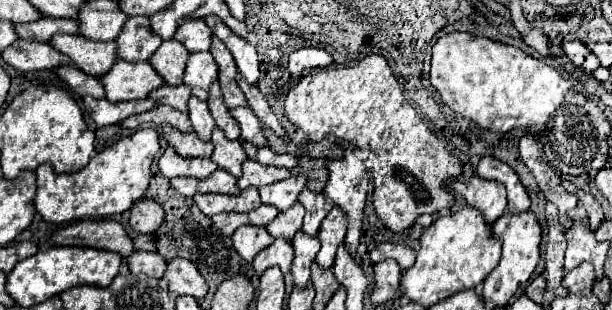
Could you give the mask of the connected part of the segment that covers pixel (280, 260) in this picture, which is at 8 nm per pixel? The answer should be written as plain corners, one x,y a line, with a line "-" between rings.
276,238
270,248
266,248
264,252
260,252
254,258
252,266
254,266
254,270
256,270
258,276
262,276
272,266
278,266
286,274
286,272
290,272
292,260
294,260
294,248
292,248
292,244
286,242
284,238

